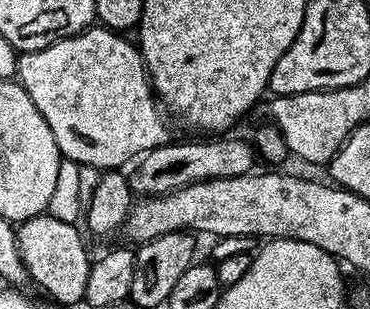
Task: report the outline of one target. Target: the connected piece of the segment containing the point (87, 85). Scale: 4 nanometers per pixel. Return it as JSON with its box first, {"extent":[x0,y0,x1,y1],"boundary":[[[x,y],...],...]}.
{"extent":[18,25,173,169],"boundary":[[[93,25],[46,49],[26,51],[19,56],[18,82],[26,89],[30,101],[34,101],[40,118],[46,121],[48,134],[54,137],[56,150],[63,158],[99,169],[120,169],[125,166],[123,163],[131,164],[145,151],[152,151],[173,138],[164,120],[165,112],[152,90],[139,46],[124,39],[127,38],[123,34],[103,25]]]}

